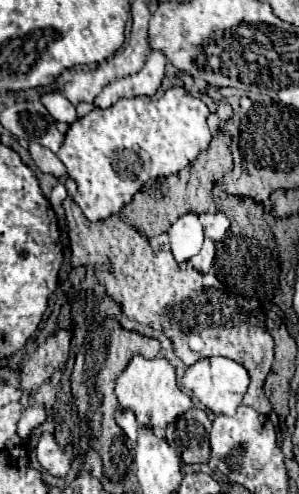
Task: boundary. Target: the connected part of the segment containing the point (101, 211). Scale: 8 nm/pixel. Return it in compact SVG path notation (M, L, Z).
M172 87L172 89L164 91L164 93L158 95L158 97L120 99L118 103L114 103L114 105L108 107L108 109L94 109L94 111L90 111L86 117L76 119L76 121L70 125L70 129L66 131L66 135L64 135L64 143L62 143L62 147L60 147L60 151L58 151L58 159L66 165L68 177L74 179L76 185L78 185L78 193L76 193L74 201L80 205L80 209L84 211L84 215L86 215L90 221L102 221L102 219L106 219L106 217L110 217L110 215L116 215L126 203L132 201L134 193L136 193L148 179L154 179L154 177L160 177L160 175L178 173L178 171L180 171L182 167L186 167L200 151L206 151L206 147L208 147L208 143L210 143L210 139L212 139L210 129L208 129L208 125L206 125L206 117L208 117L208 115L210 115L210 111L208 111L208 107L204 105L202 99L188 95L188 91L184 91L184 87Z

